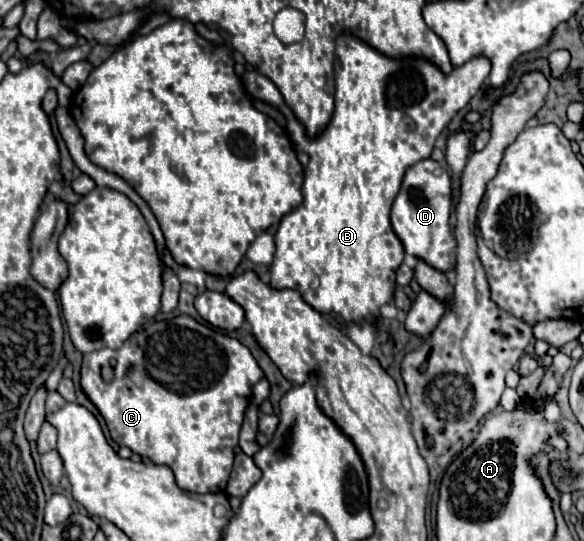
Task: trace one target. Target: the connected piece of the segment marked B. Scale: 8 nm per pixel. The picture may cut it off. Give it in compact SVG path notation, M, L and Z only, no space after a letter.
M340 34L338 40L336 40L336 60L334 60L334 70L336 70L336 108L334 108L334 116L330 120L330 124L326 126L326 130L310 140L306 134L304 134L304 128L302 124L294 118L292 110L286 106L286 102L282 100L280 92L276 90L276 86L270 82L270 80L264 80L260 82L258 74L252 72L252 74L244 74L244 84L246 84L246 90L254 96L254 98L262 98L264 102L268 104L274 104L276 108L282 110L282 114L288 118L288 134L290 134L290 140L294 146L302 148L304 152L310 154L310 162L306 166L306 176L304 176L304 186L302 186L302 194L304 194L304 202L290 214L286 214L278 226L278 232L276 232L276 254L274 254L274 260L270 264L270 288L274 290L282 290L282 288L292 288L296 292L300 292L300 296L312 306L316 308L318 312L322 314L336 314L336 320L340 324L376 324L376 320L380 318L380 306L384 304L390 304L392 298L394 298L394 292L396 292L396 270L400 268L402 260L404 260L404 248L402 248L402 242L398 240L398 236L394 234L392 226L390 226L390 208L392 208L392 202L400 190L400 182L404 178L404 172L408 166L424 160L424 158L430 158L430 152L434 148L434 142L436 138L440 136L440 132L450 124L450 120L456 116L458 110L462 110L472 96L478 94L478 90L482 88L482 84L486 82L490 70L492 70L492 64L488 62L488 58L484 56L476 56L472 58L466 66L458 66L452 70L450 76L444 76L434 64L422 60L422 58L402 58L402 60L394 60L394 58L388 58L384 54L380 54L378 50L374 50L372 46L368 46L366 42L362 40L356 40L356 36L352 34Z

